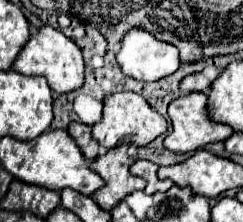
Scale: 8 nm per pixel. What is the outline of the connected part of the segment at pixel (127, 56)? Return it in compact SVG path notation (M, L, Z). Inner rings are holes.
M133 28L125 34L117 62L123 72L135 80L155 82L179 68L179 52L175 46L159 42L143 28Z

